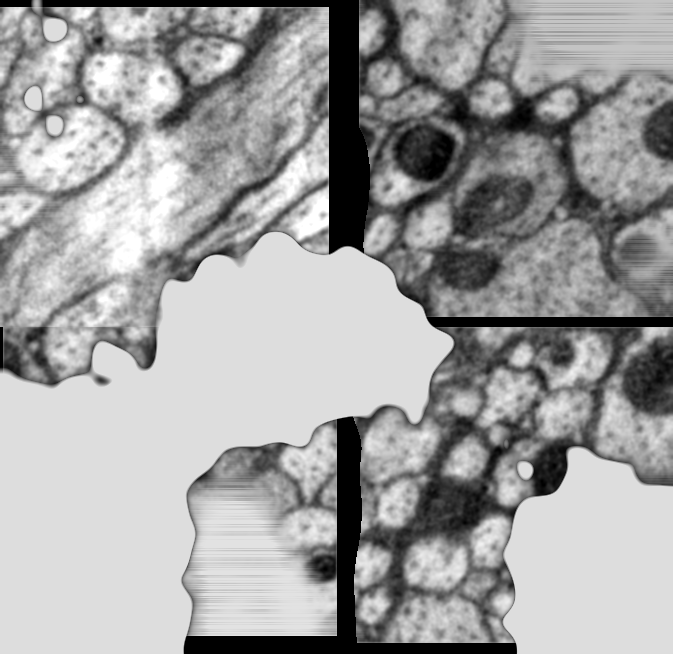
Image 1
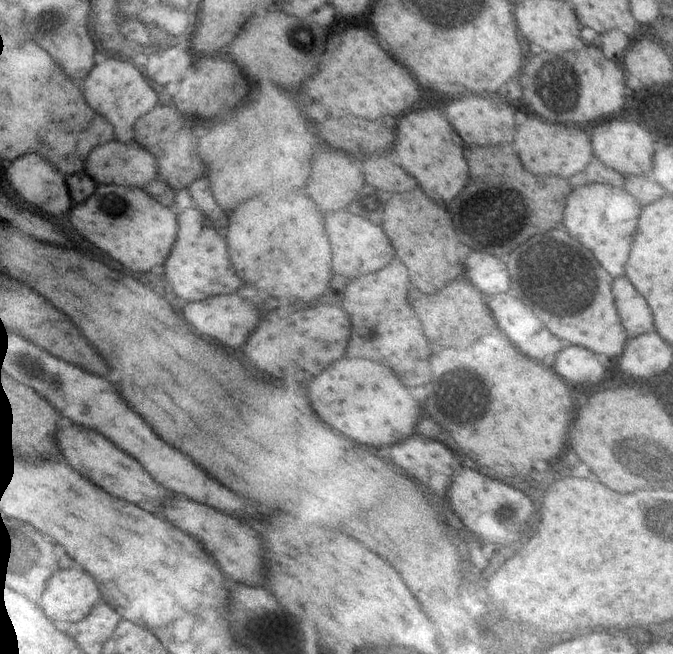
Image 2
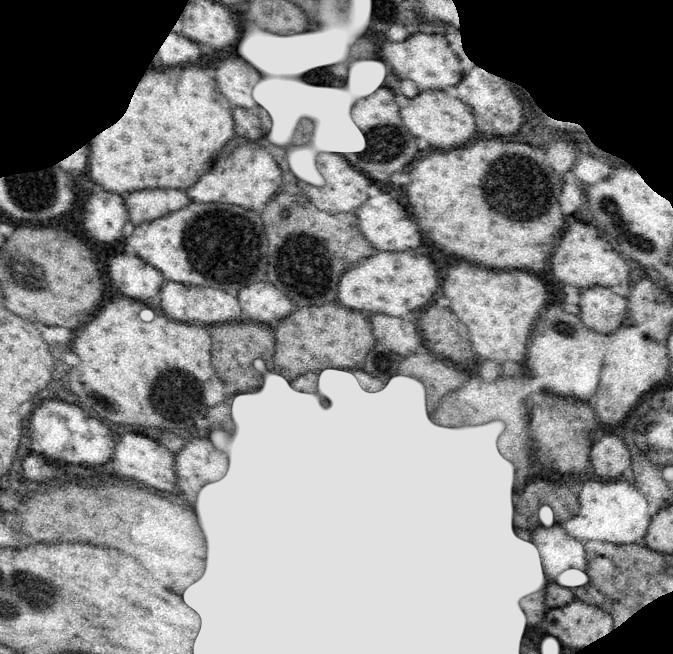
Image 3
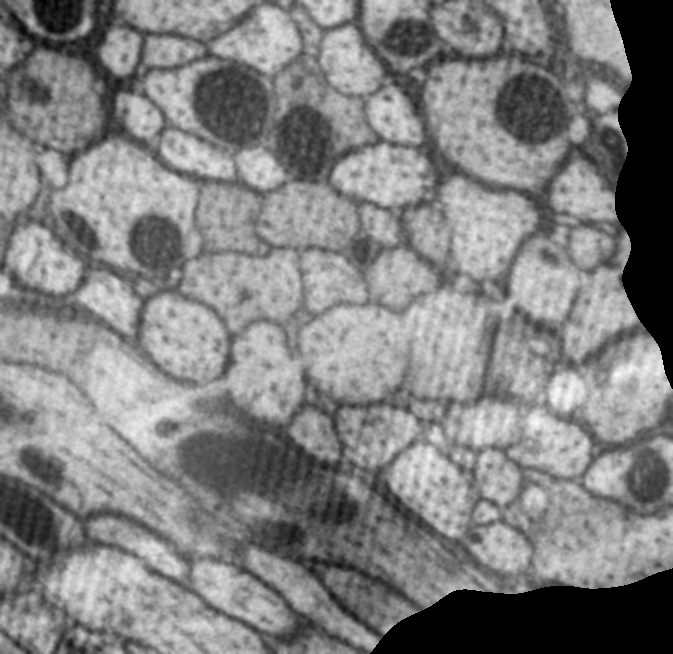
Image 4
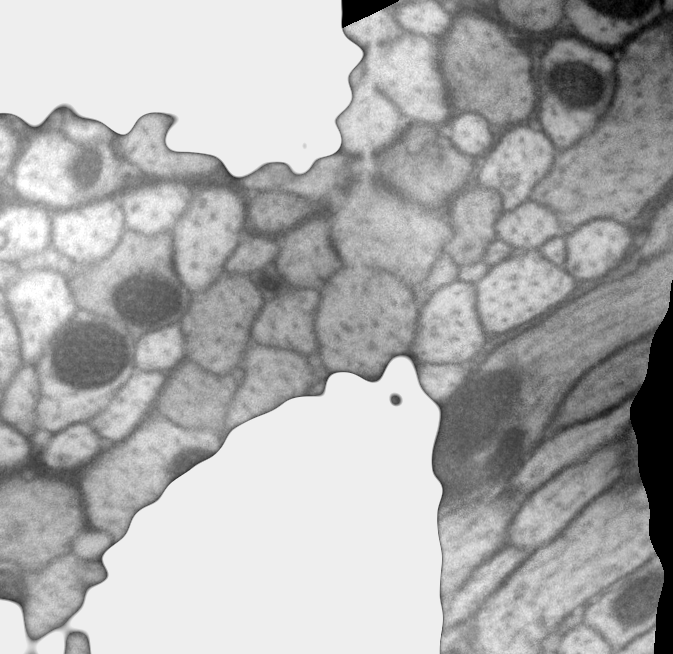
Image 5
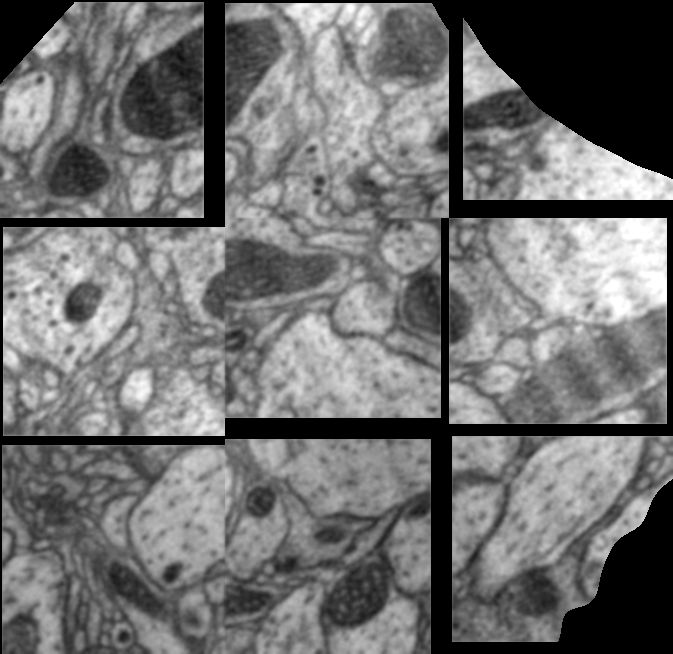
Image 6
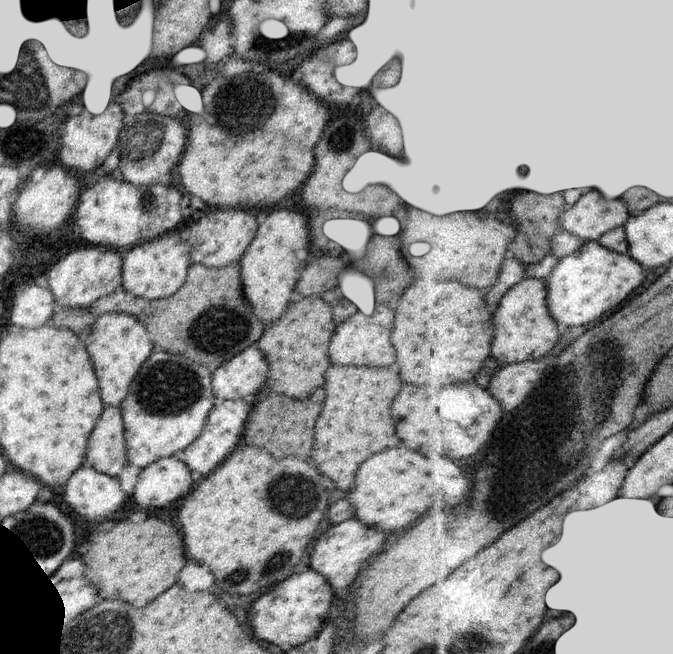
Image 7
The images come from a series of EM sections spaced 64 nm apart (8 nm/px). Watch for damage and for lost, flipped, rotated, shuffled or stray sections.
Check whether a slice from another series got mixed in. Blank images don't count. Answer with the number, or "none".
6

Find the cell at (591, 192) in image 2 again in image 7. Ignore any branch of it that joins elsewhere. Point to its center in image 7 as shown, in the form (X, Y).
(119, 344)

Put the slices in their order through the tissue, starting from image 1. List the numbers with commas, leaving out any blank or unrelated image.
1, 2, 3, 4, 5, 7

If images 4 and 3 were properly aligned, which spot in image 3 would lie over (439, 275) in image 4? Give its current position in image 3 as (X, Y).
(462, 372)

